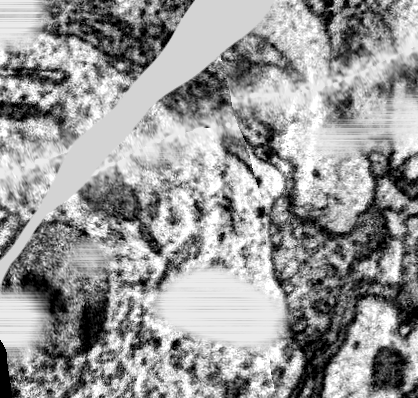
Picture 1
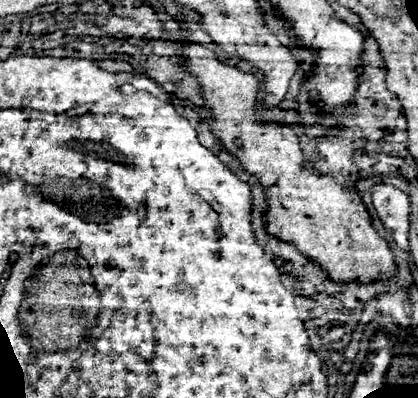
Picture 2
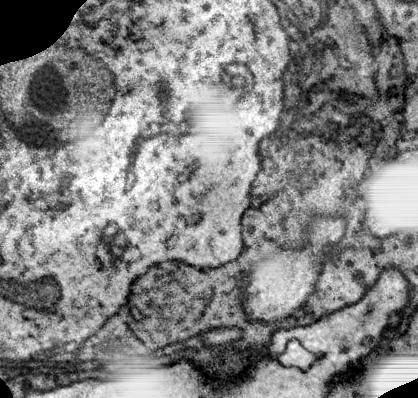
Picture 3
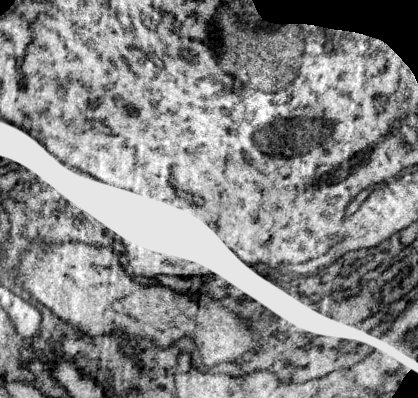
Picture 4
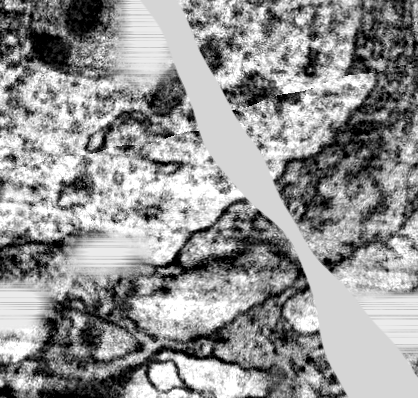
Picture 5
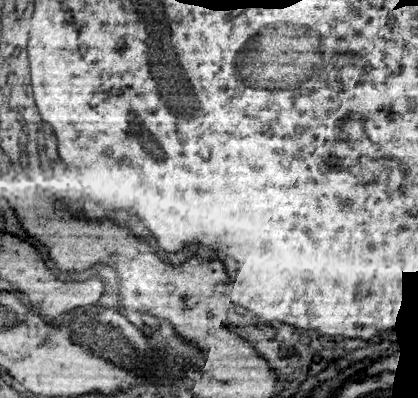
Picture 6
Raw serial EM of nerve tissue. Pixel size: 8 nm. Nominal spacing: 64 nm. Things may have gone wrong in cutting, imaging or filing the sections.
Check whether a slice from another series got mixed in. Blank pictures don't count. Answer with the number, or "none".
none

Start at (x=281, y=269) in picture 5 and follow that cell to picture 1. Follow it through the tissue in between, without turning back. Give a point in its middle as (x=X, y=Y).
(x=334, y=186)

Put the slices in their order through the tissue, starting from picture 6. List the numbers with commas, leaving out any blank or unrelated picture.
6, 2, 4, 1, 5, 3

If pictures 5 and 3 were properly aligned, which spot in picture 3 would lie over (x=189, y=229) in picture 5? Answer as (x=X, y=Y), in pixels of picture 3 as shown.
(x=237, y=216)

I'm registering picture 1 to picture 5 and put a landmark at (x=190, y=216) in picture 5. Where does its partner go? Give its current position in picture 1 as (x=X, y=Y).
(x=239, y=187)

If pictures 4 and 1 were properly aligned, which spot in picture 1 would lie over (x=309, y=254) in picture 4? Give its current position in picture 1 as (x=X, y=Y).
(x=126, y=76)

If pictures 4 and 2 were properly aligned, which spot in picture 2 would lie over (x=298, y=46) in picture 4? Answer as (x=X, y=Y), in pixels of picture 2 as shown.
(x=30, y=276)

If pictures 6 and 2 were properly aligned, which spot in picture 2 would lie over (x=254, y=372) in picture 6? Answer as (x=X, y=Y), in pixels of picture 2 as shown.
(x=347, y=278)

